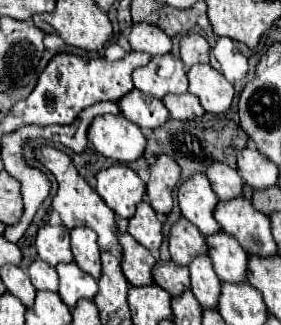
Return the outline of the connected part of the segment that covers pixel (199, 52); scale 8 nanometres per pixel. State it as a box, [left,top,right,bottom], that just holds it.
[179,34,209,68]

